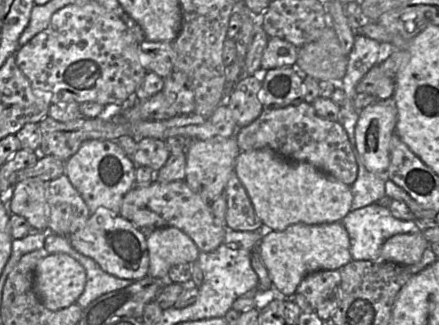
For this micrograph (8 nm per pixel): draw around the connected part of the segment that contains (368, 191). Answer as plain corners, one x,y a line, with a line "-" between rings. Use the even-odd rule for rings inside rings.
358,150
353,152
357,165
358,175
355,182
351,185
353,201
351,210
356,210
371,204
386,196
385,184
389,179
386,173
372,173
363,162

